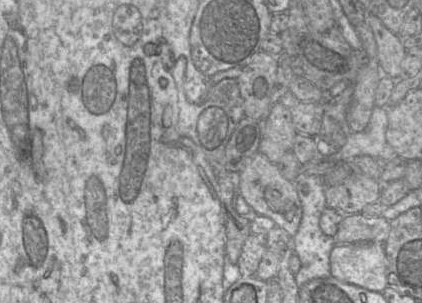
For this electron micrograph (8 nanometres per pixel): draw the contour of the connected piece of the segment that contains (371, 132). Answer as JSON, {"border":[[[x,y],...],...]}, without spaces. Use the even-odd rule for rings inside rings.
{"border":[[[375,106],[366,128],[361,132],[351,132],[345,145],[324,161],[348,162],[354,157],[368,155],[390,161],[398,155],[386,141],[388,108]]]}

